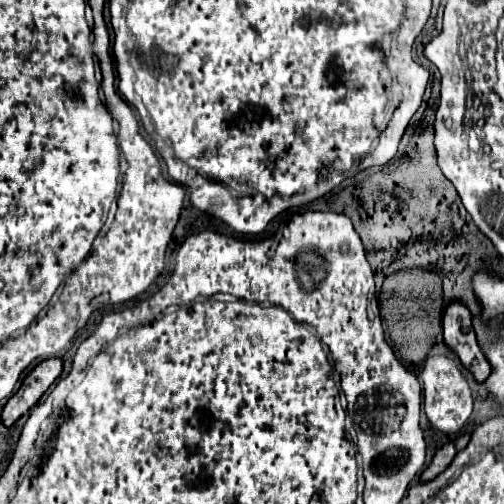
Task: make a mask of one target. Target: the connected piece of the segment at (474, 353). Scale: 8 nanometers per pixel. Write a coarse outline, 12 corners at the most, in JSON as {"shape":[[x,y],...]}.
{"shape":[[461,302],[445,308],[445,344],[475,380],[493,366],[481,352],[471,312]]}

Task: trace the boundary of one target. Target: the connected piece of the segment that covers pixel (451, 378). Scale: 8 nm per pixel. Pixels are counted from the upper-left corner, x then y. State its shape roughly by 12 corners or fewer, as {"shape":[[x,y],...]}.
{"shape":[[429,354],[421,368],[429,422],[459,432],[473,396],[457,360]]}

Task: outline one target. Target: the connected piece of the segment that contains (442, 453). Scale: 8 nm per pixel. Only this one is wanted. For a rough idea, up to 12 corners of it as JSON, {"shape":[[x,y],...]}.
{"shape":[[453,442],[437,450],[421,480],[433,480],[455,458]]}

